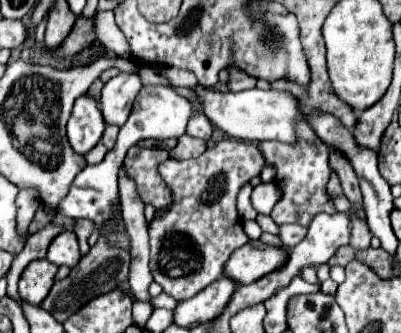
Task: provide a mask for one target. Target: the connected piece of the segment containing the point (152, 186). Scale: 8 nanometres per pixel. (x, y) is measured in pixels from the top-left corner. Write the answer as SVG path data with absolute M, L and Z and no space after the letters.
M130 147L124 159L124 169L130 179L136 183L138 197L152 205L156 211L166 211L172 203L172 193L162 175L158 173L158 165L166 161L170 153L166 149L138 149Z

